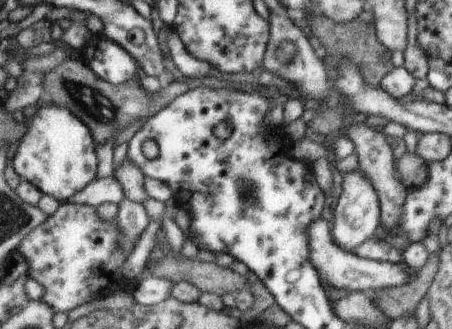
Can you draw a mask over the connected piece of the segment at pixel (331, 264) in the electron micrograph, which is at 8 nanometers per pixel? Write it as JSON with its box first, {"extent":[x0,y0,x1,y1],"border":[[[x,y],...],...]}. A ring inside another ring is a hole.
{"extent":[309,217,417,292],"border":[[[323,217],[312,222],[309,227],[309,248],[312,251],[312,265],[320,270],[322,281],[329,283],[338,289],[349,289],[361,292],[373,292],[383,287],[394,287],[407,283],[413,274],[417,272],[414,268],[403,263],[392,263],[390,261],[376,261],[359,257],[345,249],[339,248],[332,242],[330,235],[330,219]]]}

